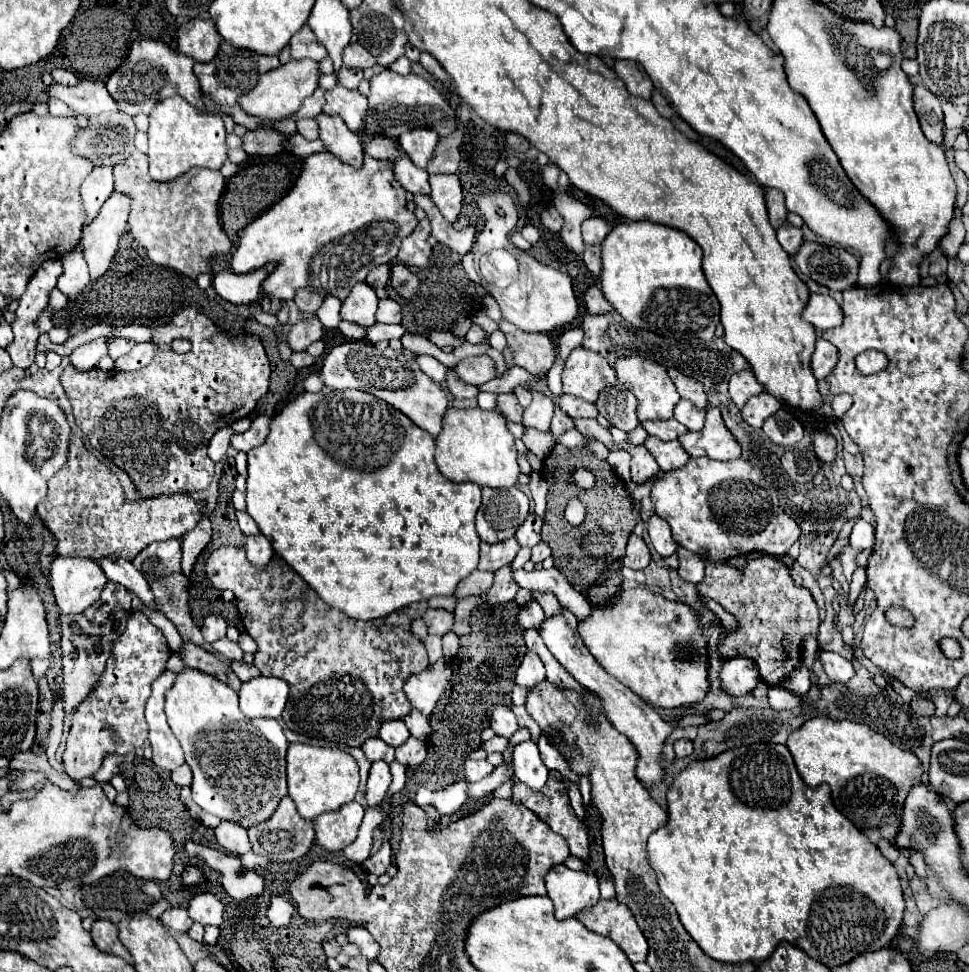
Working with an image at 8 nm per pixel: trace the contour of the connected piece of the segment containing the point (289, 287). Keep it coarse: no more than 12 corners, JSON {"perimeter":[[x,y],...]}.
{"perimeter":[[305,158],[241,232],[263,292],[345,300],[417,226],[385,160]]}

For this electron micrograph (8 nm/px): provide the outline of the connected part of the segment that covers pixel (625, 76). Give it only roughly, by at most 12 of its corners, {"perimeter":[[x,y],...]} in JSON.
{"perimeter":[[615,60],[615,74],[639,98],[651,98],[653,84],[641,64]]}

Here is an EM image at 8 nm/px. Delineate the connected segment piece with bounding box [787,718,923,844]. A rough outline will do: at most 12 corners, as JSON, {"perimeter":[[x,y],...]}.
{"perimeter":[[811,718],[787,748],[807,786],[895,844],[923,764],[865,724]]}

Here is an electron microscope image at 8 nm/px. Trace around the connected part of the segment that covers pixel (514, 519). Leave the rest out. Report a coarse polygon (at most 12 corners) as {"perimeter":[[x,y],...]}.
{"perimeter":[[483,488],[477,534],[495,544],[525,522],[519,488]]}

